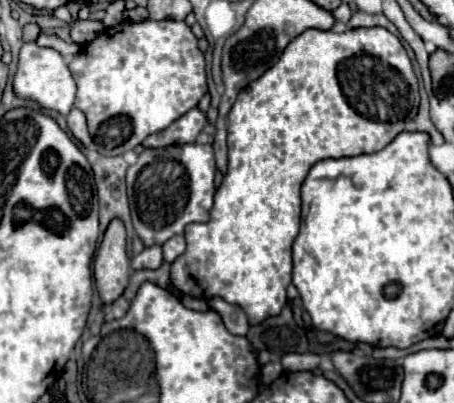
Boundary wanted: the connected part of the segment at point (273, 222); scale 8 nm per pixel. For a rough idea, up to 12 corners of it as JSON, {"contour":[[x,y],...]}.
{"contour":[[386,28],[304,30],[228,112],[172,284],[276,316],[300,186],[382,150],[418,82]]}

